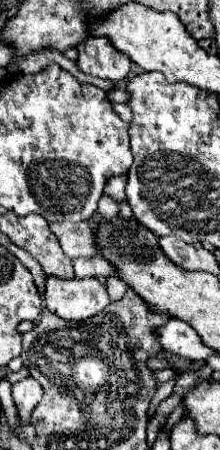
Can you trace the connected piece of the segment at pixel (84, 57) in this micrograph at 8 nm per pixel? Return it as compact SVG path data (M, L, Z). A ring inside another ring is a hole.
M89 37L87 41L83 41L79 45L77 65L83 73L103 77L113 83L125 79L131 71L131 59L125 53L119 53L111 45L111 41L107 41L107 37ZM89 47L93 49L93 53L87 51Z

